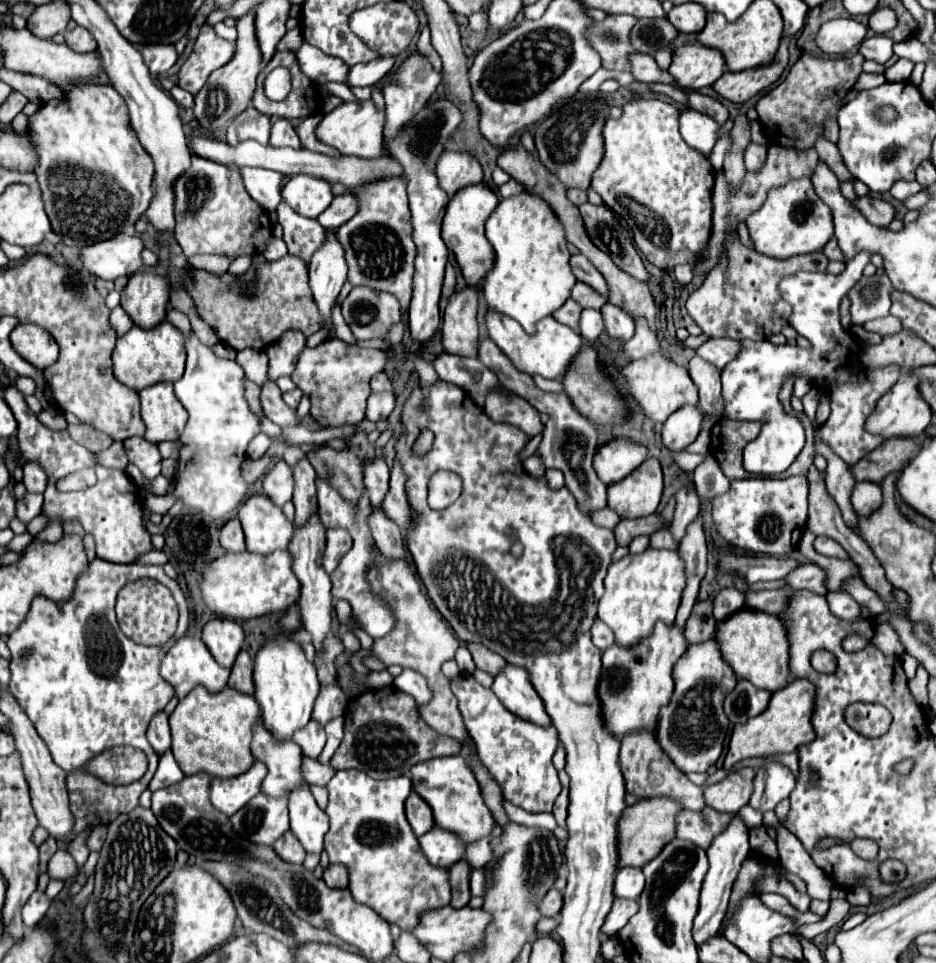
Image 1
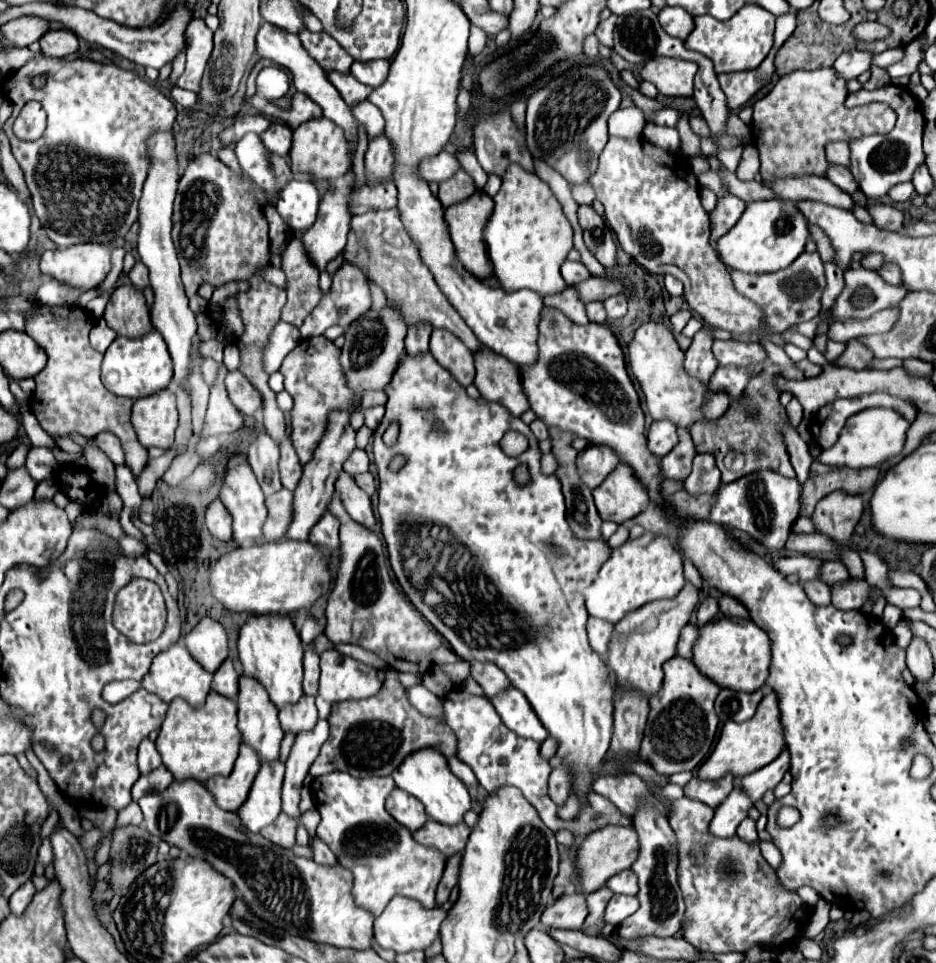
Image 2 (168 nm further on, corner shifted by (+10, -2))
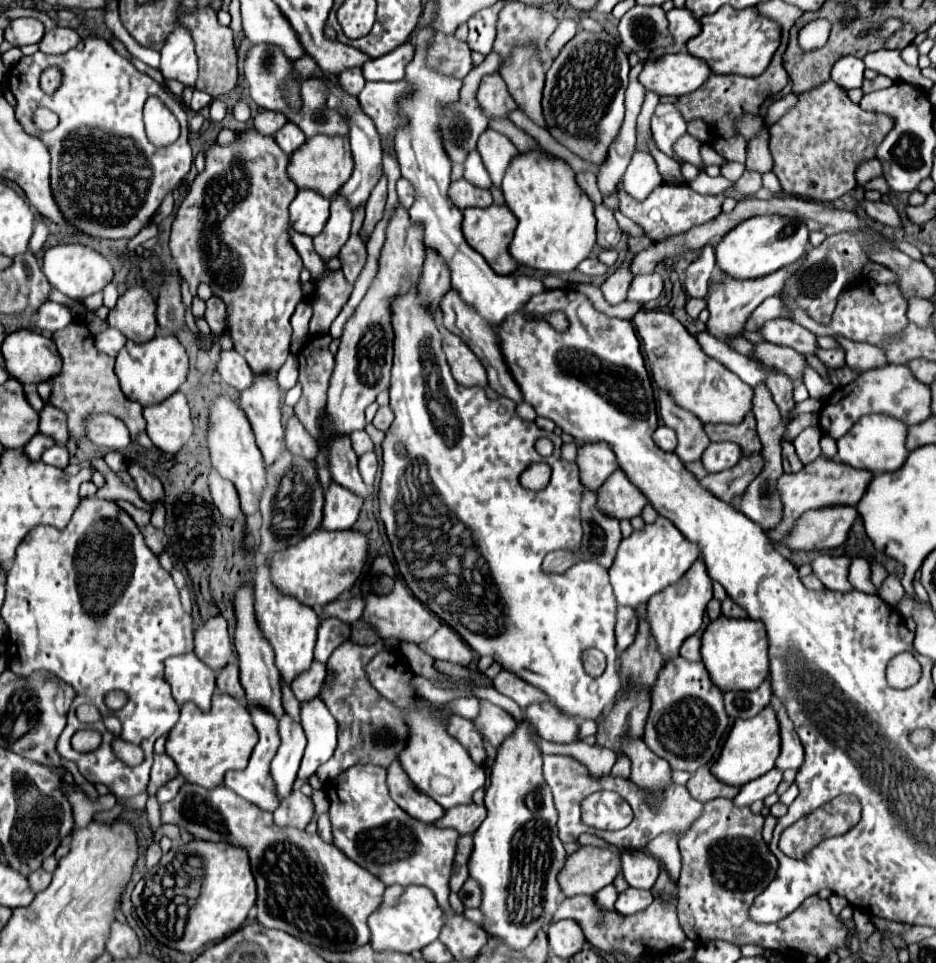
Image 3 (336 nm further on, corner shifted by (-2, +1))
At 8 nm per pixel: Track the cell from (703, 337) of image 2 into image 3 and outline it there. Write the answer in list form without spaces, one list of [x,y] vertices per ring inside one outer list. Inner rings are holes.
[[[790,264],[782,270],[776,270],[768,276],[762,278],[754,278],[754,280],[724,280],[718,282],[714,278],[708,280],[708,310],[710,310],[710,320],[708,320],[708,332],[716,338],[720,338],[722,342],[726,342],[726,336],[738,334],[744,330],[744,322],[748,320],[748,316],[768,298],[768,296],[776,296],[780,294],[780,290],[784,288],[786,280],[798,270],[798,264]]]

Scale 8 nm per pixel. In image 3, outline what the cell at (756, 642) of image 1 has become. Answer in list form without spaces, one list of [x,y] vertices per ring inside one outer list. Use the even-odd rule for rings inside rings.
[[[720,616],[718,620],[710,622],[702,634],[702,648],[700,648],[702,664],[708,670],[710,680],[714,682],[720,692],[734,692],[734,690],[756,690],[764,678],[768,676],[768,638],[766,628],[758,620],[734,620]]]

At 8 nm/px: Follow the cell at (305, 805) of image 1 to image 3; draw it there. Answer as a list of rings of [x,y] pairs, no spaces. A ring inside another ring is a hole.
[[[320,696],[300,704],[300,720],[308,746],[298,770],[298,778],[308,780],[320,764],[332,758],[336,750],[336,720]]]

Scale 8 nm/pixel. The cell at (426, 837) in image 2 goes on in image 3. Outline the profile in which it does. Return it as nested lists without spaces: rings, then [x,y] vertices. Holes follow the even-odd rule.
[[[458,804],[444,812],[444,816],[436,822],[440,828],[454,828],[460,834],[472,834],[480,822],[486,818],[486,808],[480,804]]]

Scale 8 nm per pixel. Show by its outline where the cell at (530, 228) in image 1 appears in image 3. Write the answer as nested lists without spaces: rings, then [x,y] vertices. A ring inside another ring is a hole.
[[[542,150],[520,152],[512,158],[502,180],[506,206],[518,218],[510,254],[518,264],[544,272],[572,272],[590,256],[596,244],[594,202],[576,182],[574,170],[558,156]]]

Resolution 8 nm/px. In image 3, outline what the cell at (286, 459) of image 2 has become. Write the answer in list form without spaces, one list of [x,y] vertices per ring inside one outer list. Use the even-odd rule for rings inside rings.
[[[292,416],[286,426],[284,426],[286,434],[284,434],[284,440],[286,440],[286,446],[288,450],[292,450],[294,454],[304,454],[304,458],[316,458],[320,448],[318,448],[318,442],[308,434],[308,430],[302,426],[302,422]]]

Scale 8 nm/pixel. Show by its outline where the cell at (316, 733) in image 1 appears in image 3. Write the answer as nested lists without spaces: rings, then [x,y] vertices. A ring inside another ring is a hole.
[[[314,660],[312,666],[306,672],[298,674],[292,680],[292,692],[296,694],[296,698],[300,702],[304,702],[308,698],[314,698],[314,696],[320,694],[320,686],[322,686],[324,678],[326,678],[326,664]]]

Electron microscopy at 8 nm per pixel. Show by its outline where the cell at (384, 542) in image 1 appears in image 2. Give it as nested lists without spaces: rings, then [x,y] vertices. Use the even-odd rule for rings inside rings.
[[[342,471],[338,481],[336,481],[336,489],[340,489],[340,495],[342,495],[342,501],[344,501],[344,507],[348,511],[348,515],[364,525],[366,529],[370,531],[376,531],[378,527],[378,521],[374,517],[374,509],[372,509],[372,501],[370,497],[356,485],[356,481],[352,477],[346,477],[346,473]]]

